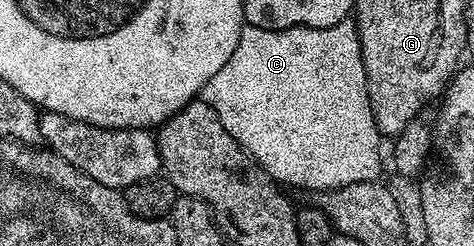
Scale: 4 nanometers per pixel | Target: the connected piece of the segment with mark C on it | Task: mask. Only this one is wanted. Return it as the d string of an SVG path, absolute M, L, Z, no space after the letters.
M346 19L335 23L331 27L323 27L322 29L307 27L306 25L296 25L290 29L264 29L263 27L246 24L245 28L241 30L239 43L235 47L235 52L231 54L231 59L227 59L227 63L223 63L223 68L216 75L211 75L208 83L201 88L199 97L200 100L209 104L211 111L215 111L215 115L219 115L219 123L223 123L223 127L227 127L229 134L261 164L263 171L267 171L267 175L282 187L294 185L297 189L328 191L342 189L353 183L376 181L382 176L380 173L383 134L375 123L375 115L371 107L356 20Z

